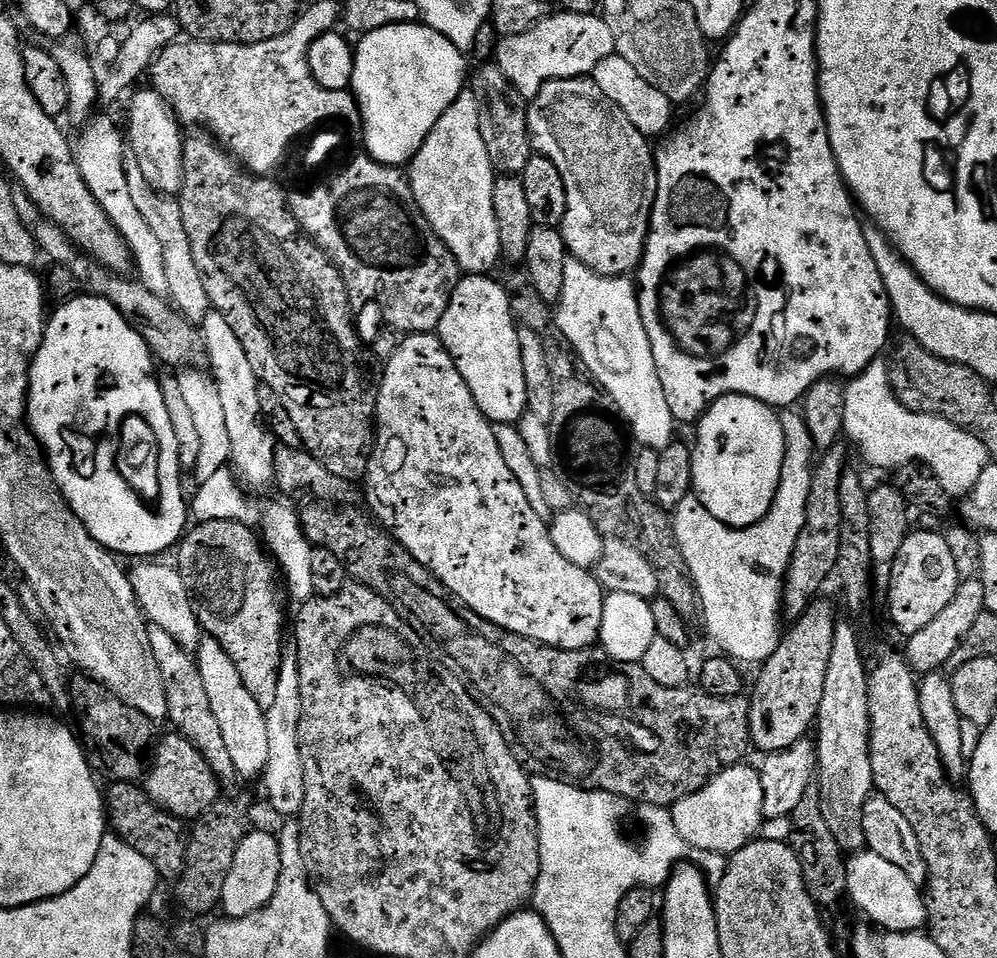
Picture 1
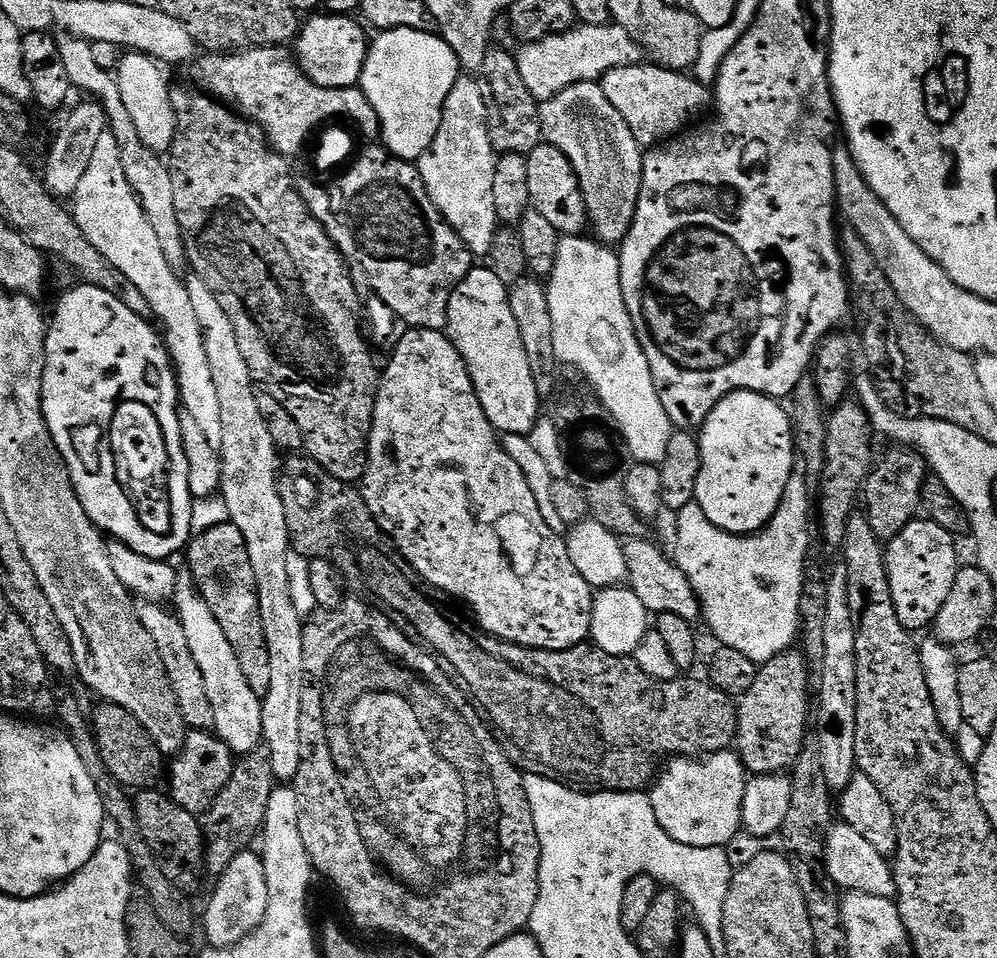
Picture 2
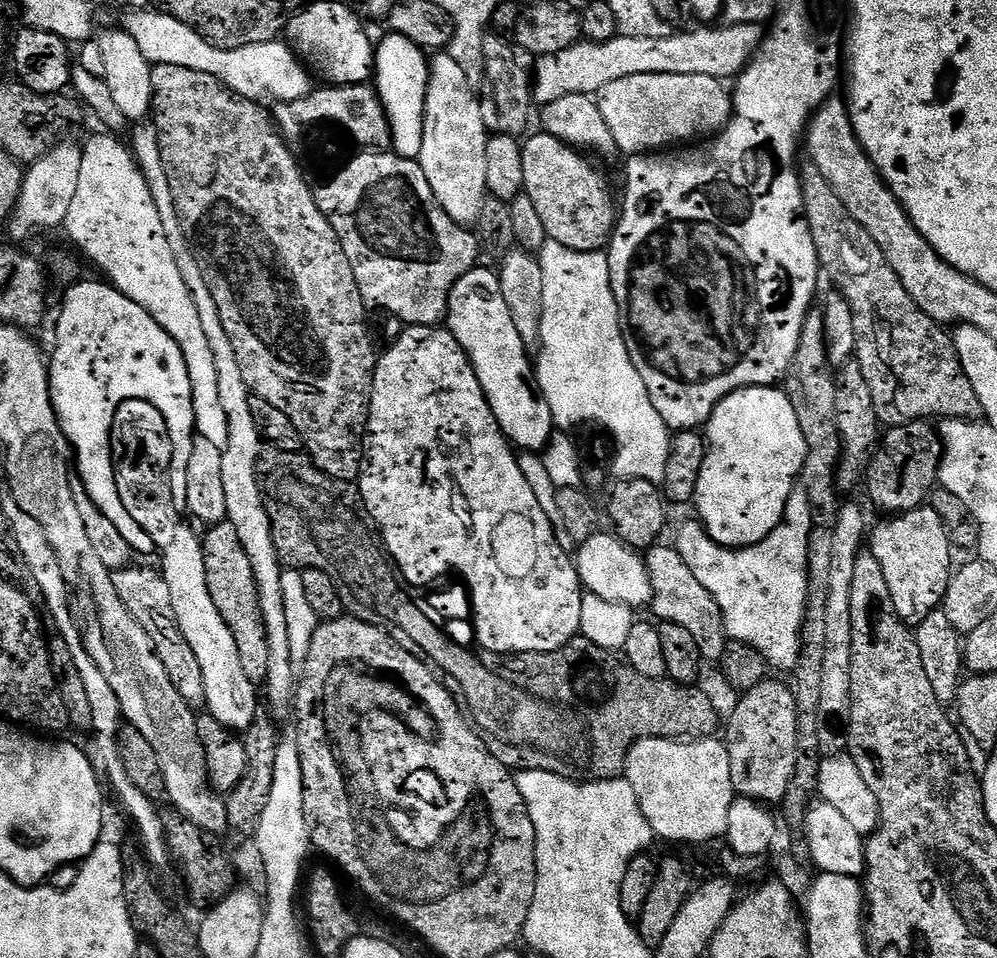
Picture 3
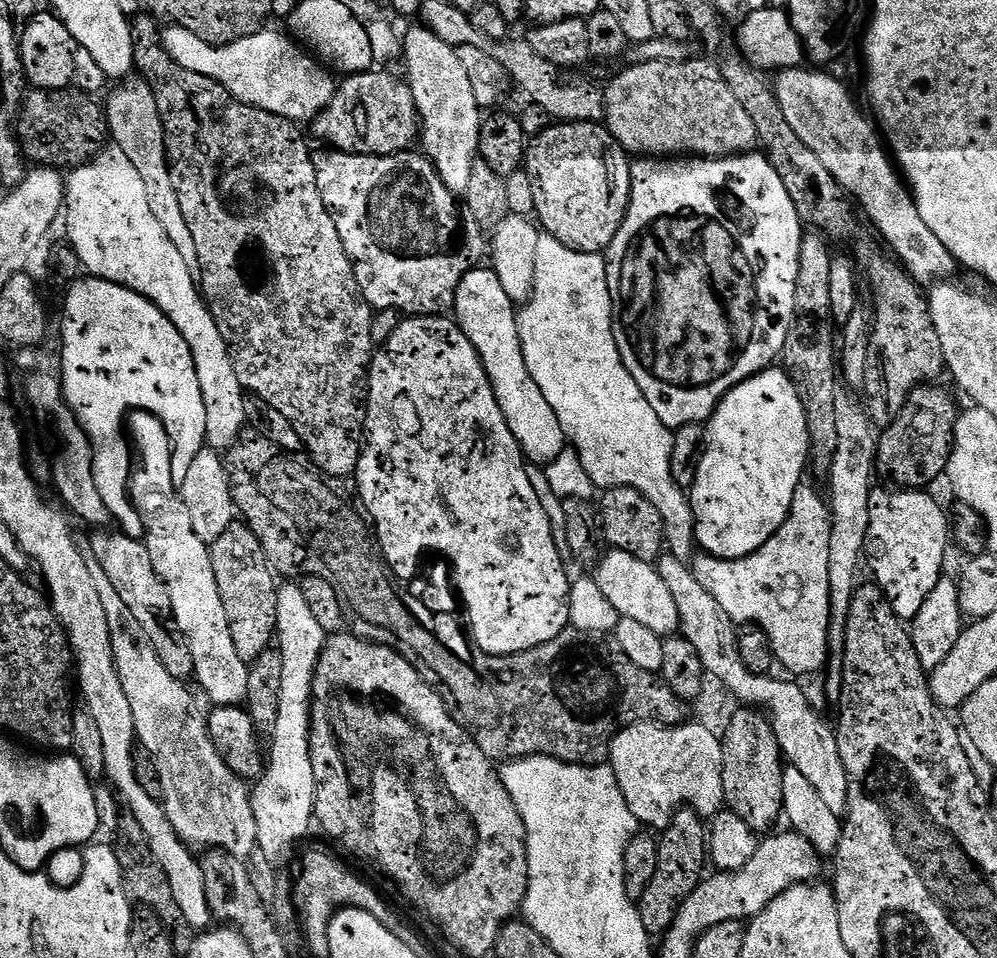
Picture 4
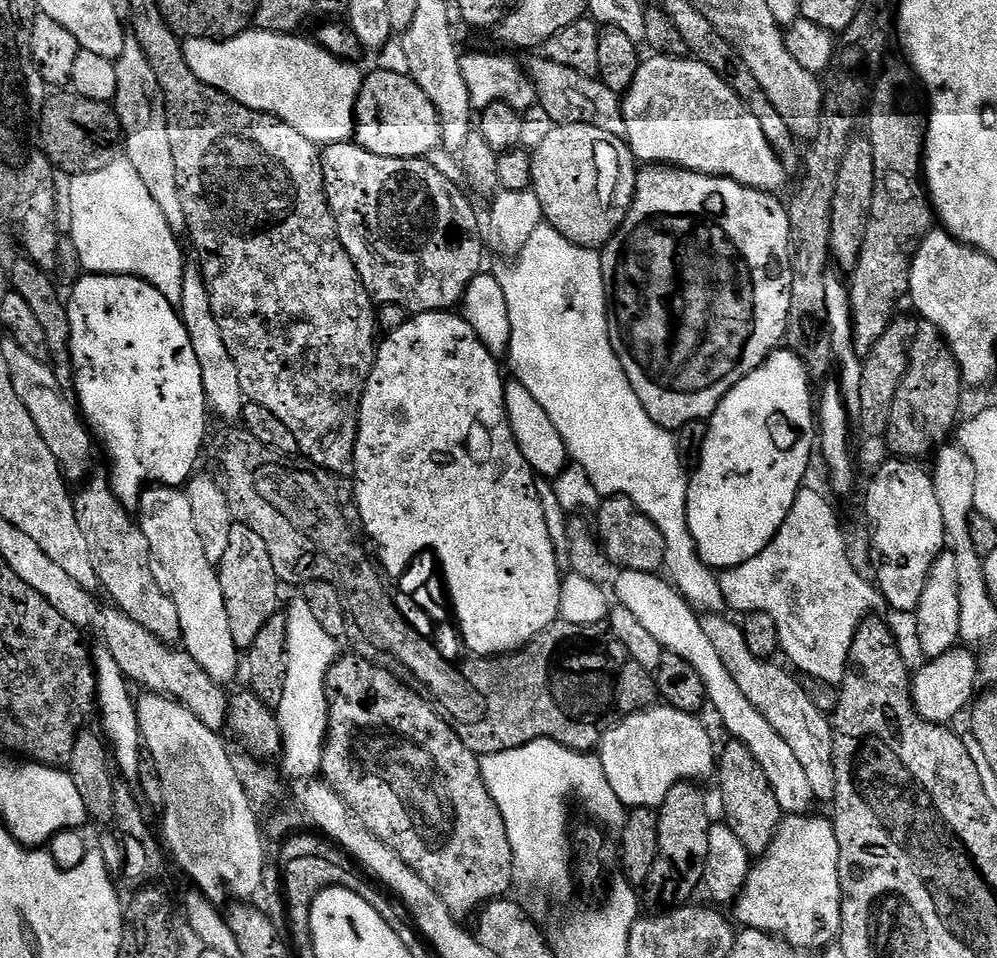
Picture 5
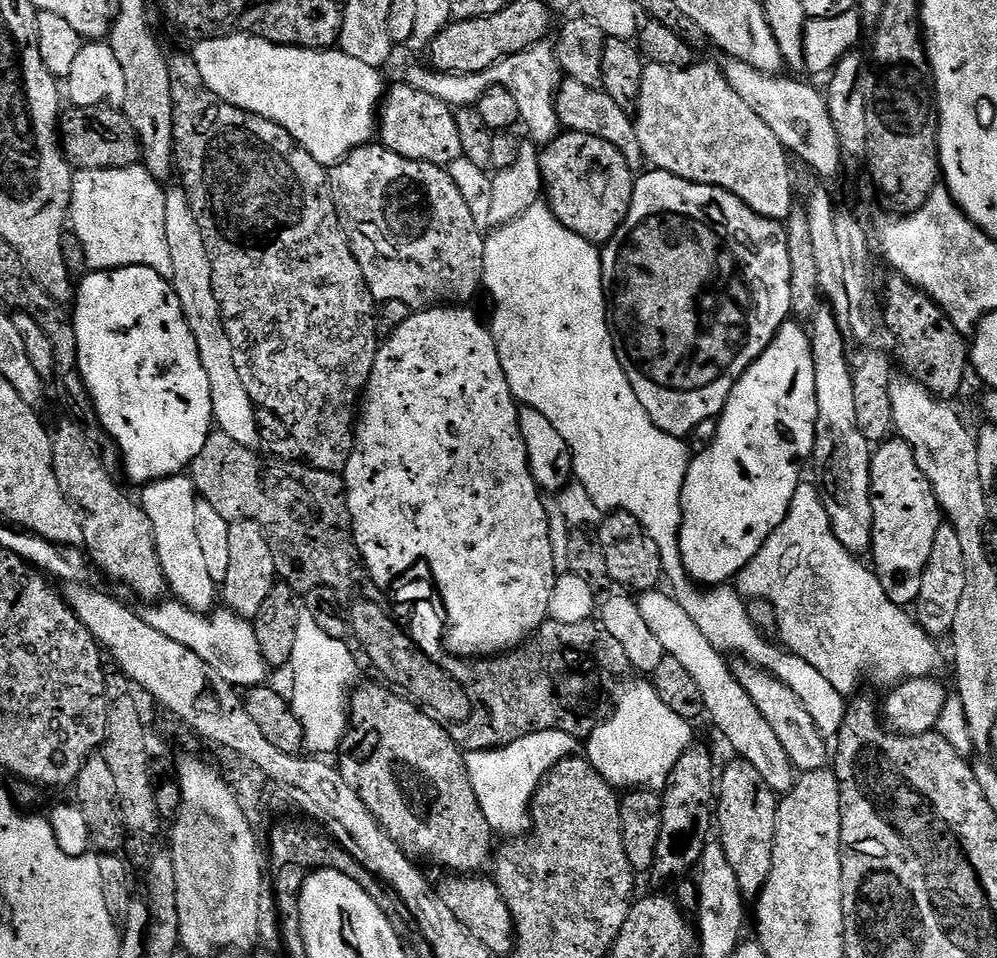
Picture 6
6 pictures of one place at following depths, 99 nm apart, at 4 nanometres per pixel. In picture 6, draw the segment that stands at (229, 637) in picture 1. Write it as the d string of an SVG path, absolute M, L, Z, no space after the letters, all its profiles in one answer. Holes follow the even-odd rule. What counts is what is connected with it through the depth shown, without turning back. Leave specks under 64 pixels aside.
M233 520L230 523L230 566L222 585L222 600L227 611L243 620L253 621L262 610L262 602L270 595L270 590L278 582L274 554L270 550L268 535L258 526L258 522Z

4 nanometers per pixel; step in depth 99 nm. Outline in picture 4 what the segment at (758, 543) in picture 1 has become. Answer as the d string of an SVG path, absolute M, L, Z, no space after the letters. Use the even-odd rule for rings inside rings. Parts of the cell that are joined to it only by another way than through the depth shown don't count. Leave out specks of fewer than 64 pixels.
M808 486L794 494L790 514L786 522L754 554L737 560L723 560L717 556L700 554L691 561L692 572L714 594L714 602L726 610L733 624L755 626L768 635L772 643L772 653L776 655L779 667L784 667L793 677L808 676L825 667L830 655L828 647L828 627L832 624L830 606L830 526L832 514L825 497Z

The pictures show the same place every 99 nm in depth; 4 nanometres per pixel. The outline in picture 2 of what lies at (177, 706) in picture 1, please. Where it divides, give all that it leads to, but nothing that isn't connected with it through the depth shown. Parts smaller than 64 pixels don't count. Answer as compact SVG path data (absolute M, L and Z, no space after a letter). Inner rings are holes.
M144 602L138 608L142 626L146 626L146 634L158 646L158 658L162 658L162 666L166 666L166 674L172 683L174 698L178 698L178 710L182 710L182 718L189 729L198 732L212 732L214 729L214 709L210 707L210 697L206 694L206 682L202 679L202 670L194 658L186 639L186 630L182 630L180 617L171 607L160 602Z

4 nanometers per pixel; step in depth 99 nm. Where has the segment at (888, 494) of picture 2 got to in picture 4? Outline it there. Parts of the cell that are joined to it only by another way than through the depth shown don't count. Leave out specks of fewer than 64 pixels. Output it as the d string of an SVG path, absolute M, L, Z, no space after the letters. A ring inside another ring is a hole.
M921 386L909 396L889 428L879 433L875 467L893 480L900 490L924 490L948 470L948 459L956 433L956 400L940 386Z

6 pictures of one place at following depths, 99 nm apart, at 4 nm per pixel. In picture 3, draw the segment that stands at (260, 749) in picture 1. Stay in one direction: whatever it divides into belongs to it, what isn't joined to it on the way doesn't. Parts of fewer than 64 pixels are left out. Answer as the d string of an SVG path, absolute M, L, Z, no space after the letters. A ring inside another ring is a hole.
M145 482L127 492L130 510L138 518L146 518L148 536L154 538L157 549L164 548L164 568L162 575L166 586L170 586L170 598L174 598L174 614L186 642L190 642L190 650L198 654L198 662L202 666L202 679L206 682L206 712L213 716L222 726L237 734L243 734L254 722L258 705L256 705L257 685L246 678L242 670L242 662L238 659L238 646L234 643L234 634L230 634L230 626L222 622L222 614L218 614L218 606L214 606L214 598L210 598L210 590L206 586L206 562L201 537L192 529L191 523L181 517L172 516L166 506L166 498L154 490L151 483Z

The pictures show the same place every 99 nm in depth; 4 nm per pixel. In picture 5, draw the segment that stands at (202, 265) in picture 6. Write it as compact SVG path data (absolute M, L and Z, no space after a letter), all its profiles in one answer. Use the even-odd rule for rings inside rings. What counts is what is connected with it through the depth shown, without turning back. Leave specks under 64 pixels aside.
M185 267L178 311L190 334L190 346L194 346L194 354L198 354L198 366L202 366L202 386L209 409L215 415L217 412L224 420L239 421L244 414L246 397L242 390L242 382L238 382L238 366L234 366L234 358L230 358L226 342L222 342L222 330L218 330L214 310L210 310L208 287L199 267Z

